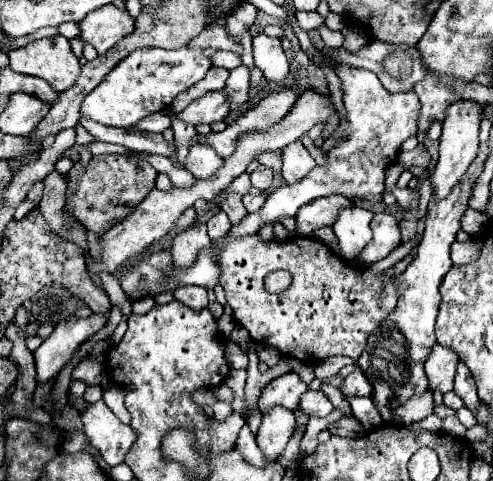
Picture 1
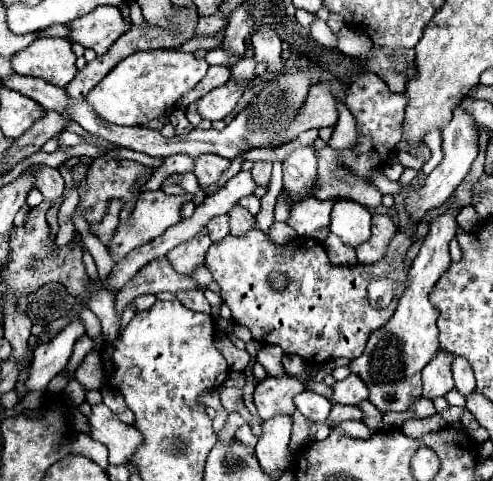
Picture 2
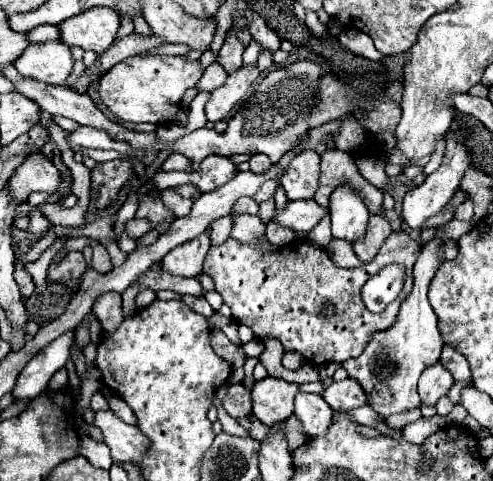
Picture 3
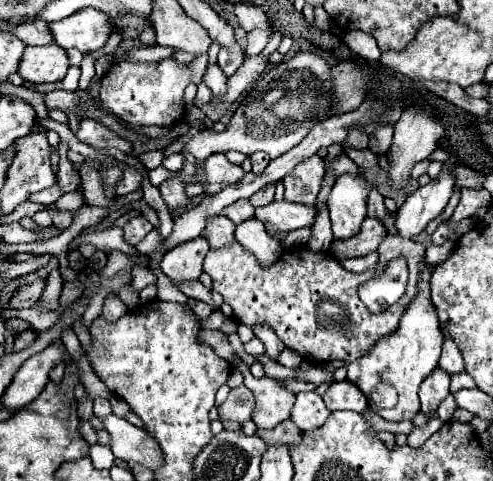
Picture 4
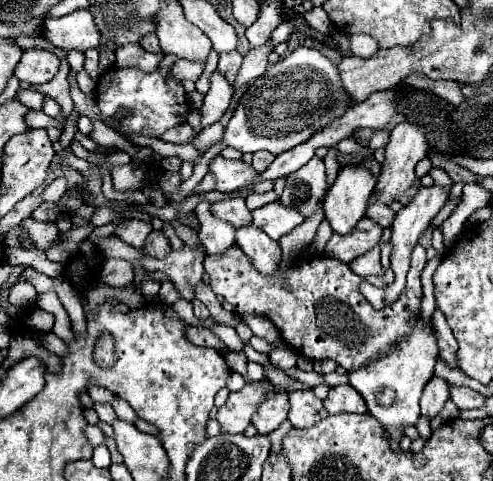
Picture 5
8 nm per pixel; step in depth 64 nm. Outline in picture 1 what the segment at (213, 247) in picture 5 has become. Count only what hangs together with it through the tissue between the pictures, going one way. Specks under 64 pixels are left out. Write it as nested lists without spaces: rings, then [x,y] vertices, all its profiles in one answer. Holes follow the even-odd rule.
[[[218,212],[216,216],[212,216],[212,218],[206,222],[206,226],[208,226],[208,236],[210,236],[212,240],[218,240],[218,238],[222,238],[224,234],[230,232],[230,220],[228,220],[228,216],[226,216],[224,212]]]

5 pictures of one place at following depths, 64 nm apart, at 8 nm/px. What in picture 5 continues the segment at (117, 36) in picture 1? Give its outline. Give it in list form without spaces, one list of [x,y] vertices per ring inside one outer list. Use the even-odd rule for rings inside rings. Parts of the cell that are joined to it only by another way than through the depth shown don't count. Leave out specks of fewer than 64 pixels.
[[[76,10],[62,18],[44,18],[42,36],[66,52],[86,52],[88,48],[96,48],[100,44],[100,32],[92,20],[92,14],[84,10]]]

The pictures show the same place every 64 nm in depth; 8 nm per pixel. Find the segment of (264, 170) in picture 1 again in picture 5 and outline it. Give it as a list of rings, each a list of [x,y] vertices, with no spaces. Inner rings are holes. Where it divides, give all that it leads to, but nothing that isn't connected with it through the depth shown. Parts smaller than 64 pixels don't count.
[[[254,152],[254,160],[252,160],[252,166],[258,170],[258,172],[264,172],[270,164],[272,164],[274,156],[270,152]]]

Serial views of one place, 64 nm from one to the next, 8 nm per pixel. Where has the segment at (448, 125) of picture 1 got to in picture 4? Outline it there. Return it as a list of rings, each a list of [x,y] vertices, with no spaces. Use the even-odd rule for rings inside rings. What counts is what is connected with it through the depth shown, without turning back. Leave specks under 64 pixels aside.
[[[446,162],[444,174],[440,174],[438,180],[430,180],[426,186],[420,186],[414,194],[406,198],[406,202],[396,214],[396,228],[400,238],[418,236],[430,220],[442,214],[456,184],[452,180],[452,172],[448,170],[448,166],[452,164],[454,162]]]

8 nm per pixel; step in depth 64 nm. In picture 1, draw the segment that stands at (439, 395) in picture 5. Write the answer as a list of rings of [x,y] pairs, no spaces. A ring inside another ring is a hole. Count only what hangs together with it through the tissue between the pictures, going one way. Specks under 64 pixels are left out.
[[[436,344],[432,348],[432,356],[426,360],[426,378],[428,378],[428,390],[438,390],[442,394],[450,392],[454,388],[454,374],[456,374],[456,352],[450,348],[444,348]]]

